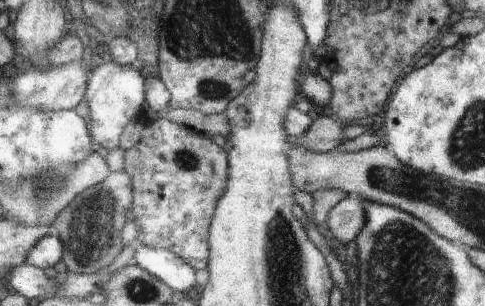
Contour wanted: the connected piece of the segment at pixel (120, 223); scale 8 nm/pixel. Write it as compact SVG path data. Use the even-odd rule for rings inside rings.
M112 172L109 178L99 184L85 190L81 196L73 200L71 206L63 210L63 214L57 218L54 230L65 241L65 258L63 262L67 264L67 270L79 274L95 274L101 272L102 268L109 266L121 252L109 252L109 246L119 246L117 242L121 236L109 236L117 228L119 232L127 224L129 210L134 207L136 199L136 180L129 172ZM97 224L97 234L103 236L93 236L91 228Z

